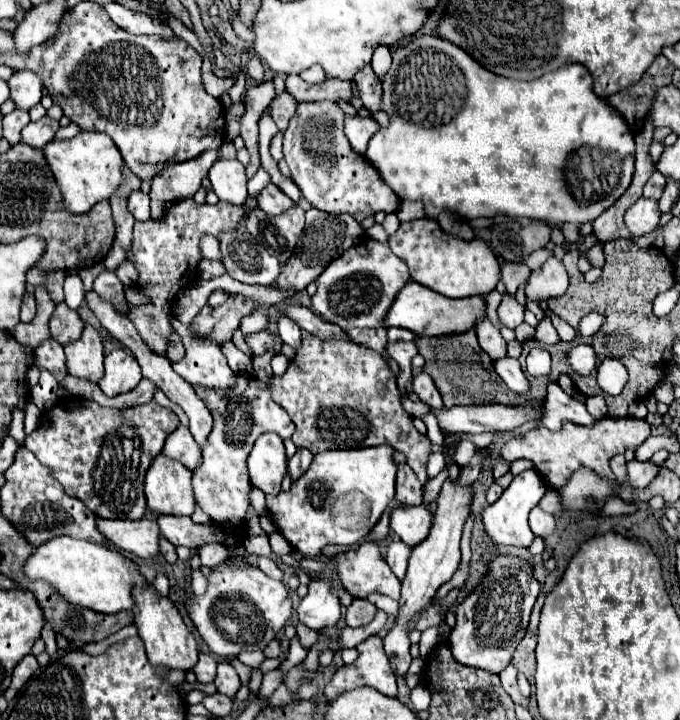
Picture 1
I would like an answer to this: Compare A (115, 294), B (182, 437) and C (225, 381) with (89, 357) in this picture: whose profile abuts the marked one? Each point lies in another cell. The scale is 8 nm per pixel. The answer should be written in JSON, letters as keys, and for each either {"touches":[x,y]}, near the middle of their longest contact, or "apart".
{"A":"apart","B":"apart","C":"apart"}

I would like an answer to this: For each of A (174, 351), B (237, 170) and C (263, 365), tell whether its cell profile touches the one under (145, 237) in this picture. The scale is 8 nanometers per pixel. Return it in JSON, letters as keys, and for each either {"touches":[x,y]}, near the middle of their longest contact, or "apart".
{"A":{"touches":[168,344]},"B":{"touches":[232,203]},"C":"apart"}

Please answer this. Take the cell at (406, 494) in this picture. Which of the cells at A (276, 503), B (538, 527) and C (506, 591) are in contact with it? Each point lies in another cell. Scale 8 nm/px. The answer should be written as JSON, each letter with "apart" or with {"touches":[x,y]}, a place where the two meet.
{"A":{"touches":[395,483]},"B":"apart","C":"apart"}

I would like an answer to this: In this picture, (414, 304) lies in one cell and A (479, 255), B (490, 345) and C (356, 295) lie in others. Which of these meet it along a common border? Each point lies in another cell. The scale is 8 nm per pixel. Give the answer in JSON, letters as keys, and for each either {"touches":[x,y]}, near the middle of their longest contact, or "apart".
{"A":{"touches":[444,295]},"B":{"touches":[478,319]},"C":{"touches":[392,302]}}

